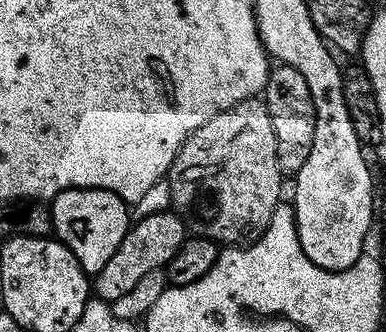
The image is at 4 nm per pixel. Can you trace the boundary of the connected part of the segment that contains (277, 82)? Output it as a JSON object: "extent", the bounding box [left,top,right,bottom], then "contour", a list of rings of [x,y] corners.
{"extent":[264,64,314,175],"contour":[[[275,64],[266,80],[264,100],[272,119],[272,131],[276,135],[280,171],[283,175],[296,175],[300,167],[304,167],[314,142],[314,104],[308,83],[304,83],[304,75],[300,75],[296,67]]]}

